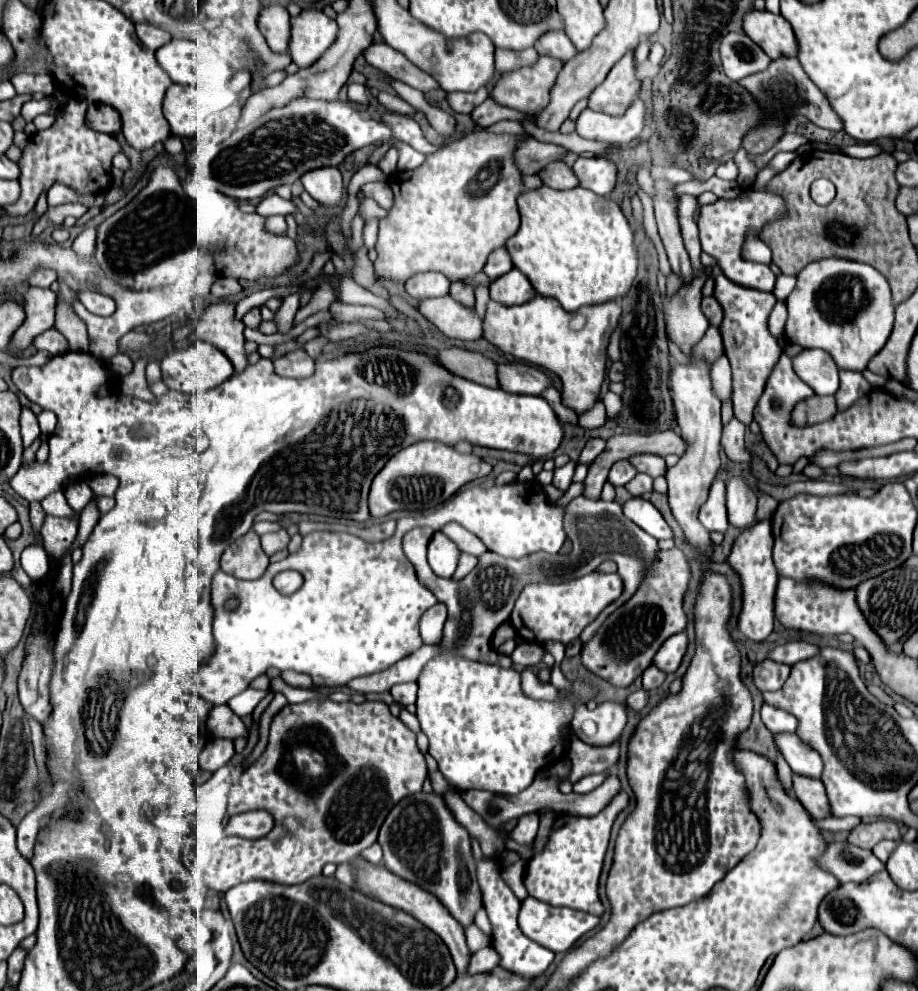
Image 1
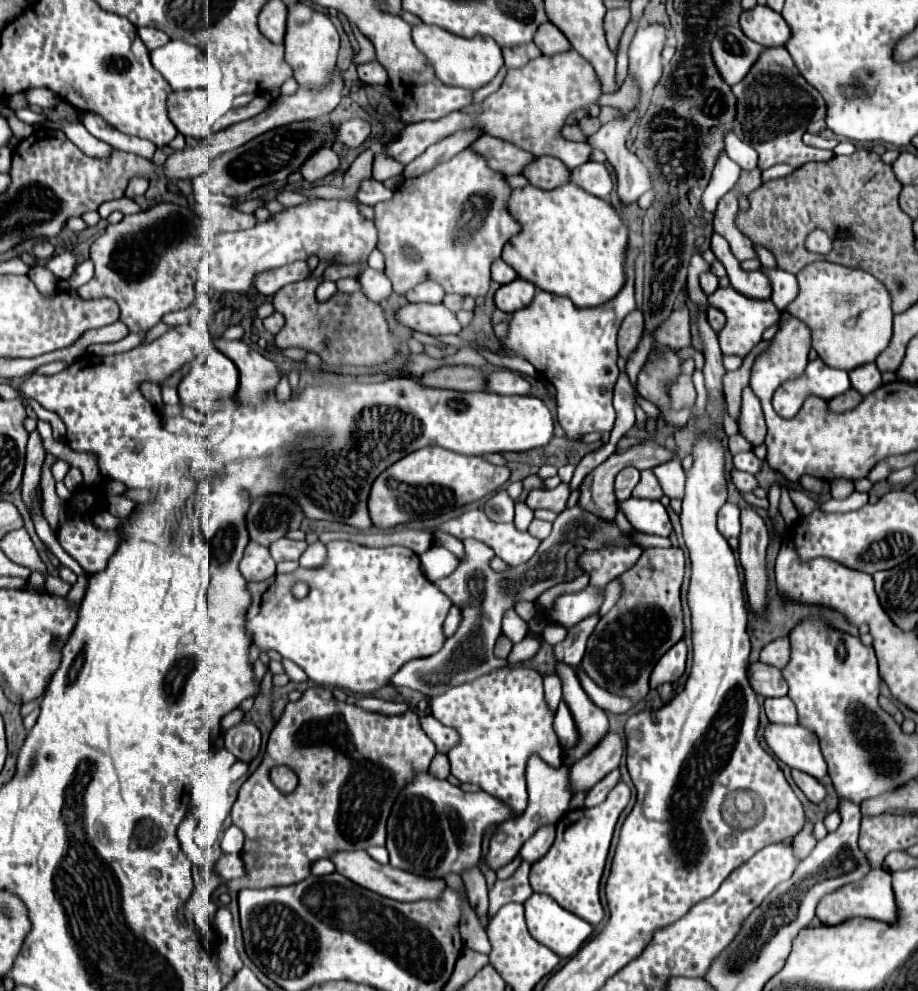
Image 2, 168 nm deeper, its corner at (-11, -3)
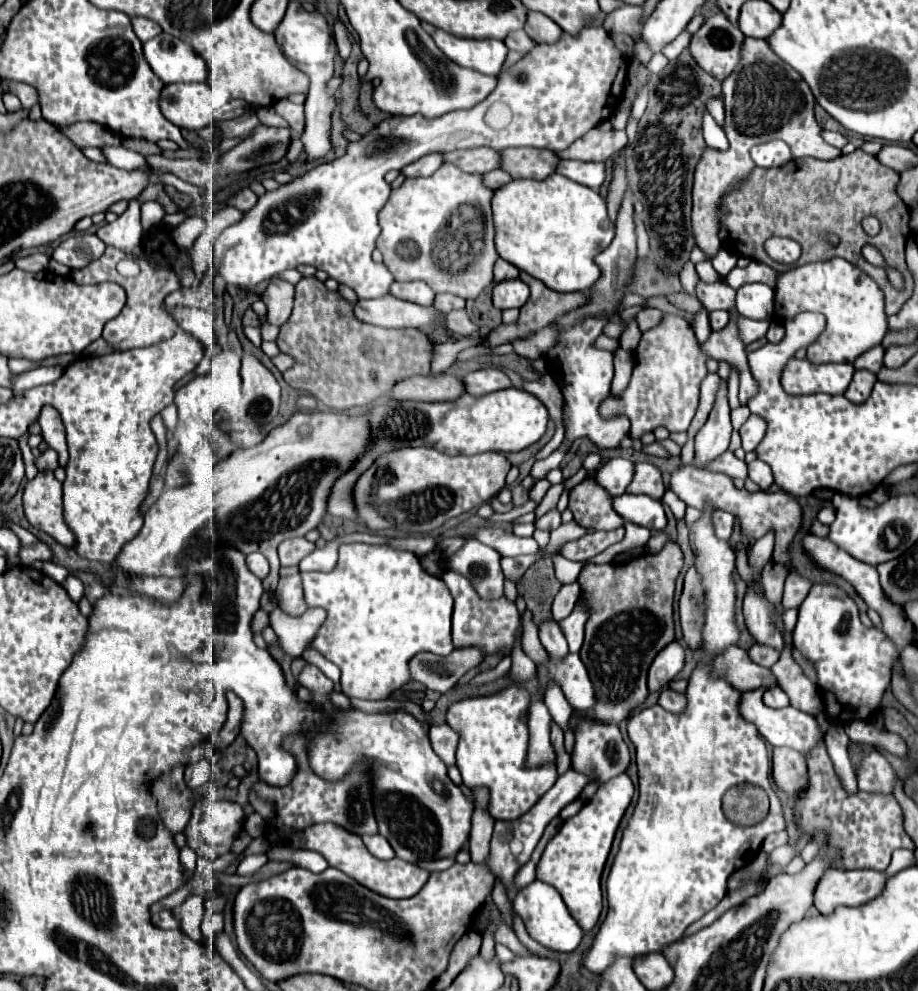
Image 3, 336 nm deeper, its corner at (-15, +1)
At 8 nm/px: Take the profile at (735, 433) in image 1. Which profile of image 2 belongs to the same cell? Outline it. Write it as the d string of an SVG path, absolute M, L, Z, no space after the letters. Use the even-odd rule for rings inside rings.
M743 452L743 454L737 454L733 458L733 464L737 470L743 470L743 472L749 472L749 474L757 474L761 468L763 468L763 462L759 458L755 458L753 452Z

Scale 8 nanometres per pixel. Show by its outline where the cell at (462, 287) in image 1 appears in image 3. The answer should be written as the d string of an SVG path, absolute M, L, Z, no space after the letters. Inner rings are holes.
M437 294L435 306L439 306L439 310L443 310L443 312L451 312L457 308L465 308L465 300L459 296L453 296L453 294Z

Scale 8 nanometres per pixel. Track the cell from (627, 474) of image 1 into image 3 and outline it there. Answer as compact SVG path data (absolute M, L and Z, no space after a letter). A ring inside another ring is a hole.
M611 458L597 474L595 480L605 486L613 496L625 494L635 474L635 464L625 458Z

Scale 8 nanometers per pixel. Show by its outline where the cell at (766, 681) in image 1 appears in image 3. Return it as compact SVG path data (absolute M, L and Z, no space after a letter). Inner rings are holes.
M733 646L723 654L723 666L727 666L727 678L731 678L731 684L739 690L759 690L763 686L775 684L775 676L771 674L769 668L763 668L755 664L747 650Z

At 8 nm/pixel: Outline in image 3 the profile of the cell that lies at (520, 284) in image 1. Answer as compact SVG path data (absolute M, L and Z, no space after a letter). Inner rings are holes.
M507 280L507 282L499 282L493 288L493 304L499 310L505 308L521 308L529 298L529 286L521 280Z

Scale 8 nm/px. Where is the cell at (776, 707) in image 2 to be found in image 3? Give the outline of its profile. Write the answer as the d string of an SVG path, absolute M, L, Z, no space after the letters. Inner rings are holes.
M773 686L771 690L767 690L767 692L763 694L763 702L765 702L769 708L785 708L785 706L791 706L789 696L787 696L779 686Z

